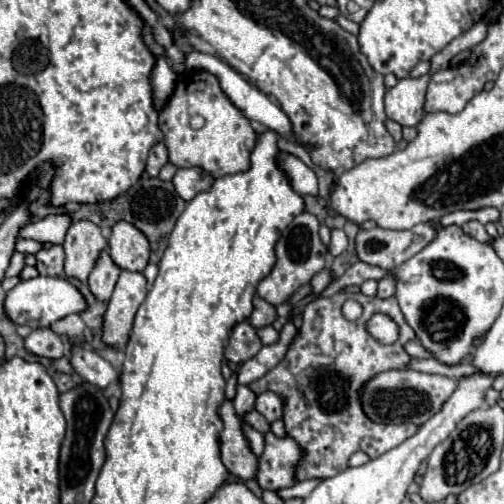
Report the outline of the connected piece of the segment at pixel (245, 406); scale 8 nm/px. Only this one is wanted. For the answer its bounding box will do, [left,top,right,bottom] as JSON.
[233,386,257,418]

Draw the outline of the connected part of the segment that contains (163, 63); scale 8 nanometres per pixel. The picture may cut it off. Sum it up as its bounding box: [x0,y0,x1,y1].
[151,56,177,110]

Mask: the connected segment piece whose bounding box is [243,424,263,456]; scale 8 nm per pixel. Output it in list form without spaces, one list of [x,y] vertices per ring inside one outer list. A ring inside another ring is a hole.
[[[243,424],[243,428],[245,428],[245,436],[249,436],[249,444],[251,444],[253,452],[257,452],[257,456],[259,456],[261,454],[261,448],[263,448],[263,436],[257,430],[249,428],[247,424]]]

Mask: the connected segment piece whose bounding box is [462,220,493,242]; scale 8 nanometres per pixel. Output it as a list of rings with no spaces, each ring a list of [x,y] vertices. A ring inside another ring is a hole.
[[[477,220],[469,221],[468,223],[463,225],[463,231],[469,232],[469,236],[473,236],[473,238],[477,238],[477,240],[481,240],[481,242],[491,242],[493,238],[485,232],[485,227]]]

